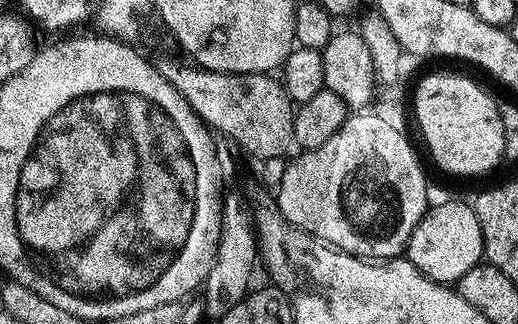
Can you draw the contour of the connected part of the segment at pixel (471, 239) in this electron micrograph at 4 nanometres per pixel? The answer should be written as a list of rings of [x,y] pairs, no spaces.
[[[458,200],[431,203],[416,230],[412,230],[412,238],[406,243],[404,256],[430,280],[435,280],[437,284],[453,285],[484,260],[482,227],[473,207],[469,203],[461,204]]]

